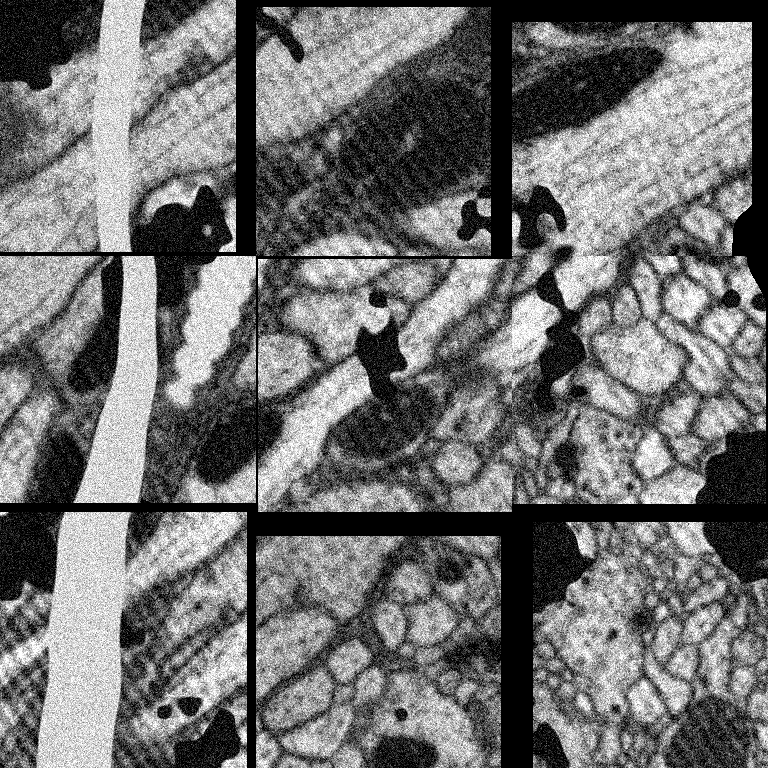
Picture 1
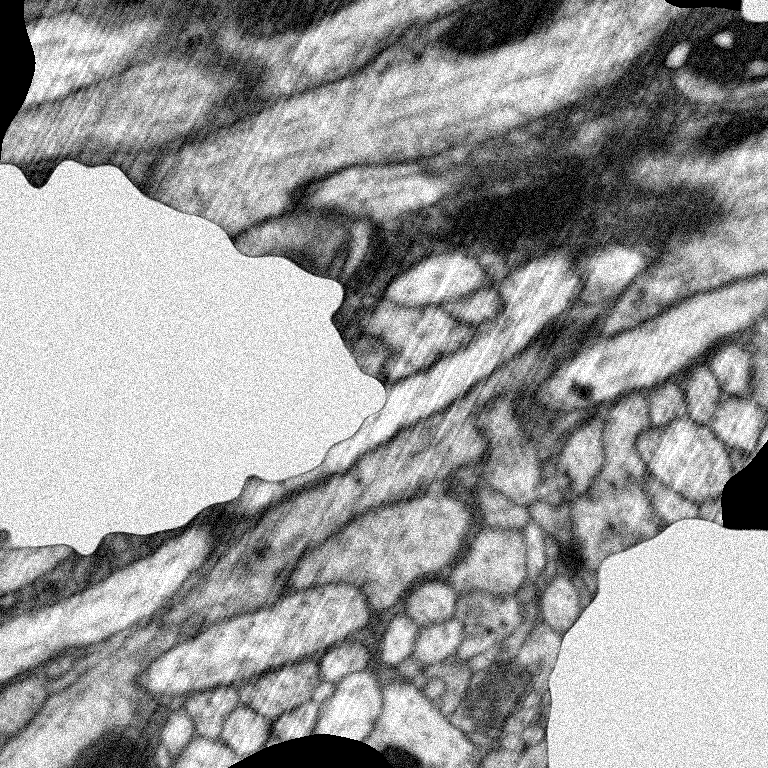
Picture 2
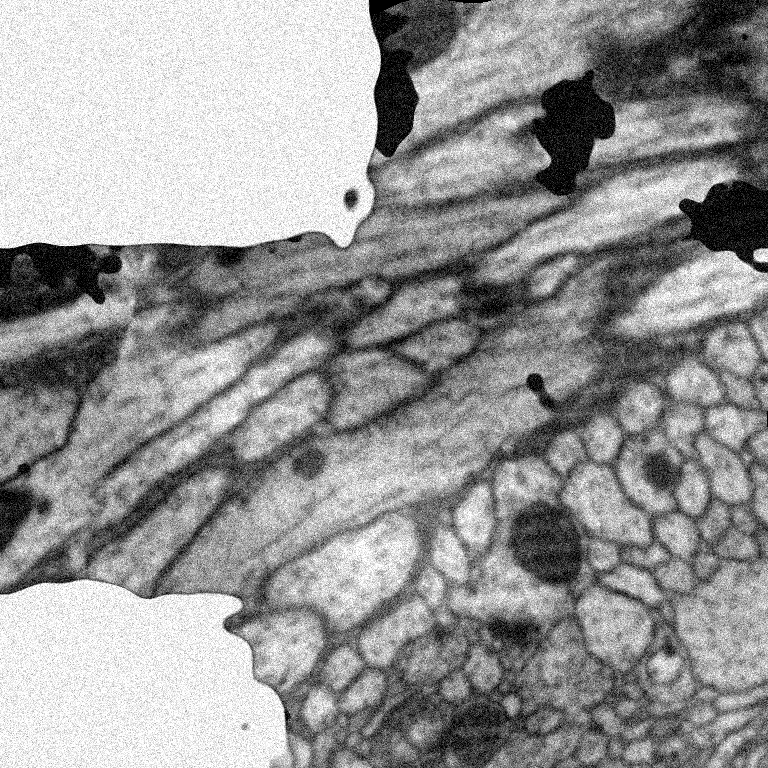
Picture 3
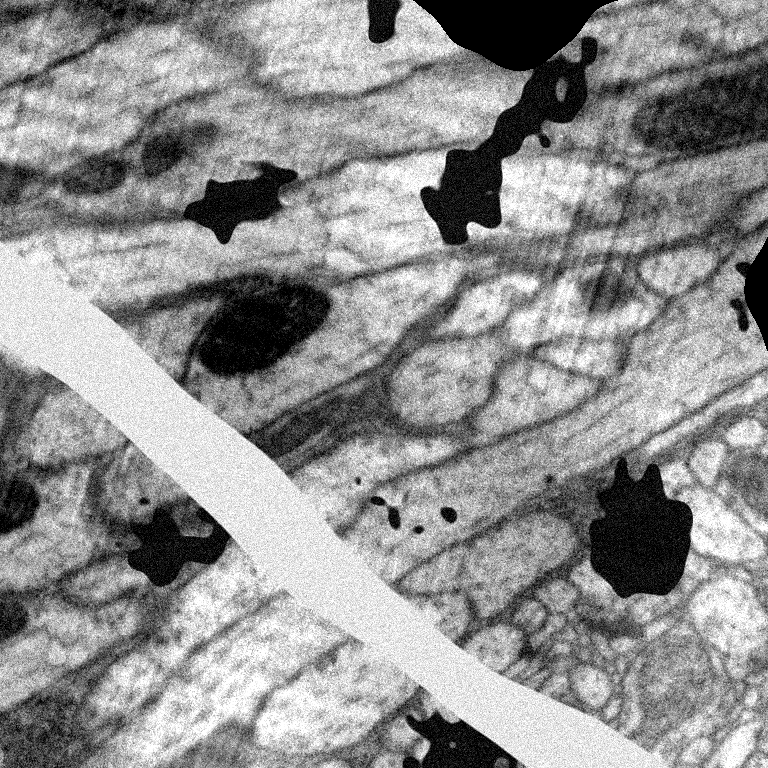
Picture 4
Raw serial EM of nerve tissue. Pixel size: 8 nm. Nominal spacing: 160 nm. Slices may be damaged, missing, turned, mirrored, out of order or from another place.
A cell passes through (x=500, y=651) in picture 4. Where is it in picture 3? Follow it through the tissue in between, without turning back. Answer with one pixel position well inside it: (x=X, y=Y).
(x=380, y=643)

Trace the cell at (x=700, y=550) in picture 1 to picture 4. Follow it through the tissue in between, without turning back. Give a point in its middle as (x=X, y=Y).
(x=724, y=611)

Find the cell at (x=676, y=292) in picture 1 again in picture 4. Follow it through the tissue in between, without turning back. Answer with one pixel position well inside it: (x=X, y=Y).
(x=757, y=484)

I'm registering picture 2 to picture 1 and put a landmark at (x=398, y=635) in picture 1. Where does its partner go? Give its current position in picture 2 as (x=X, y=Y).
(x=397, y=642)

